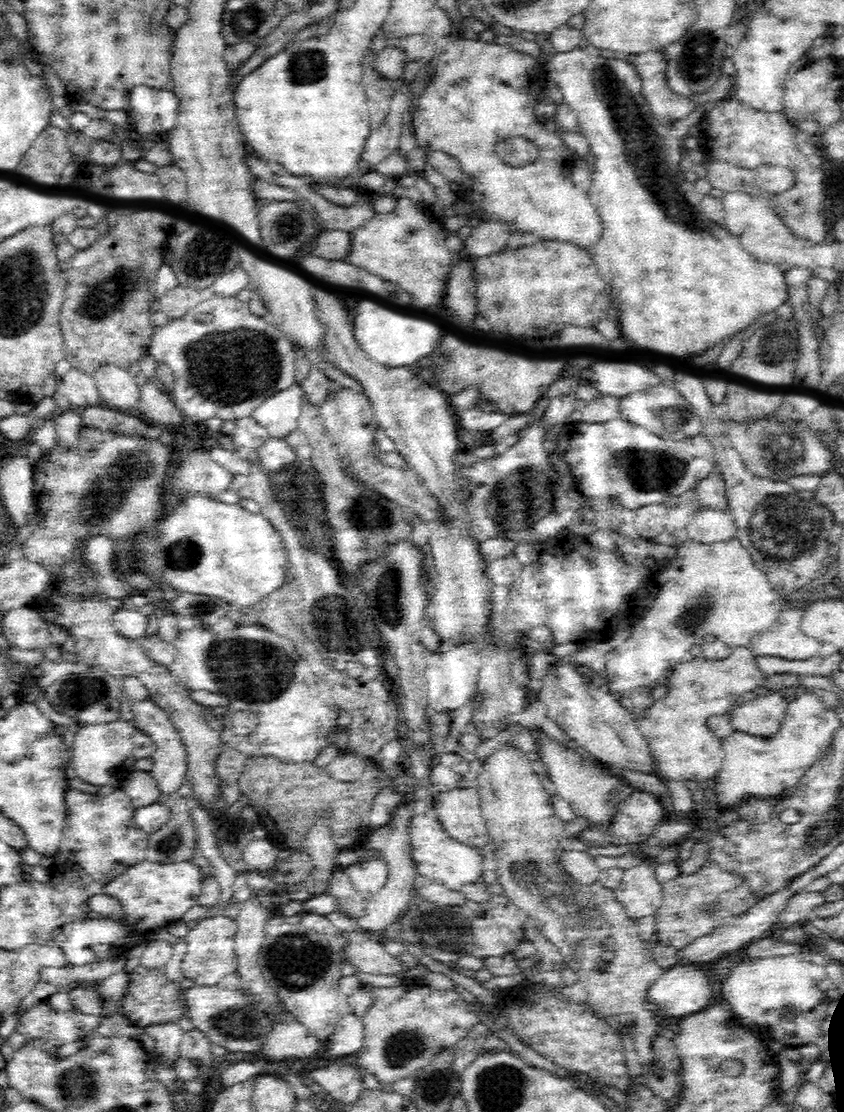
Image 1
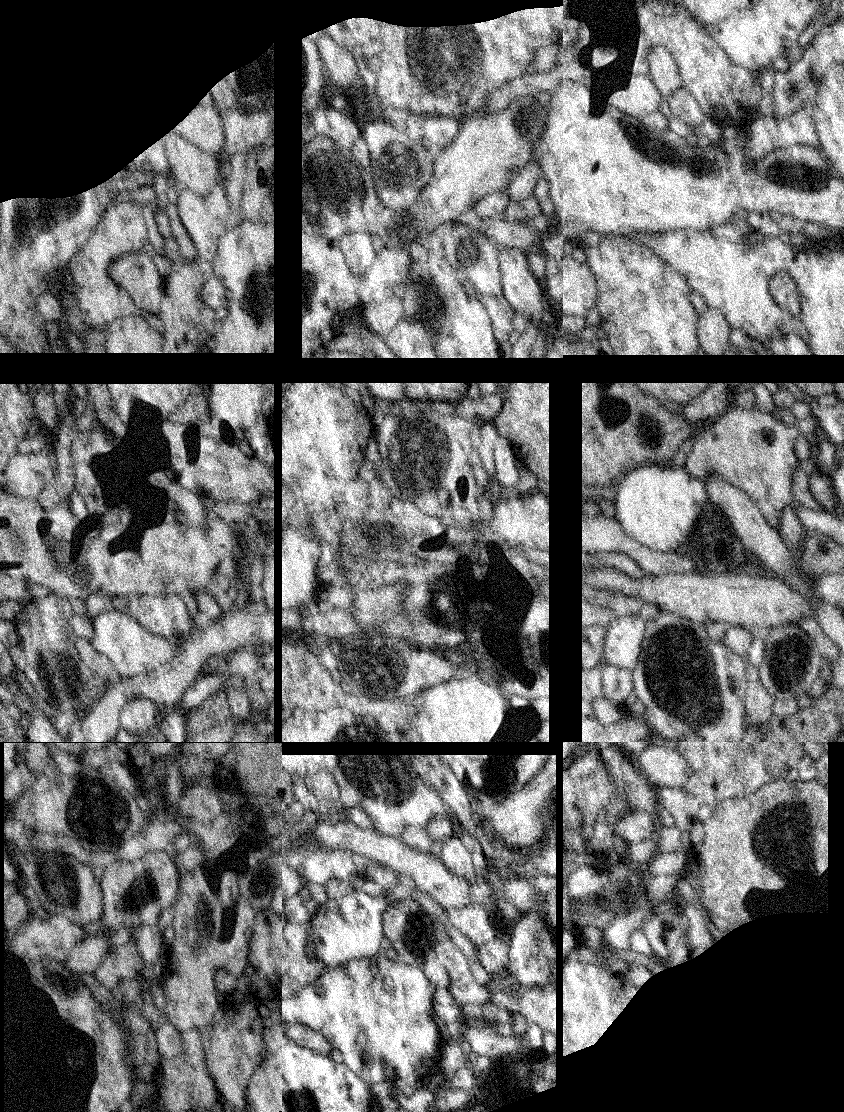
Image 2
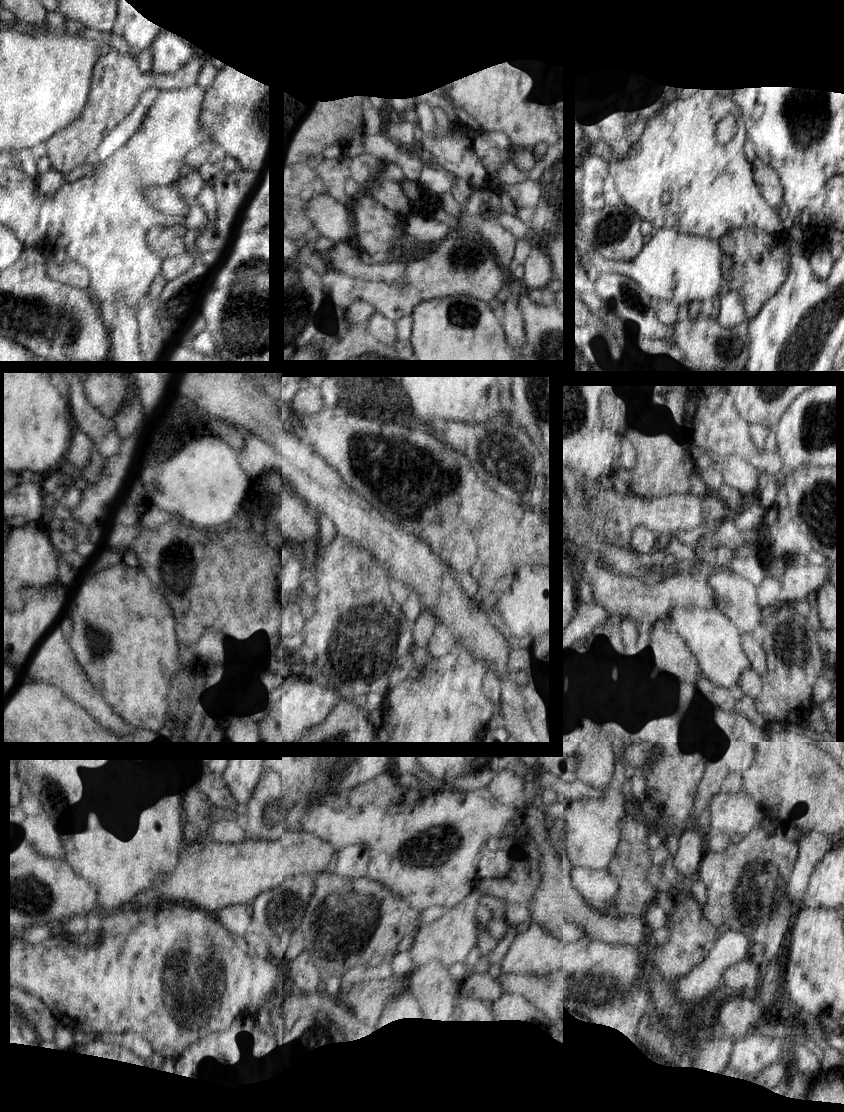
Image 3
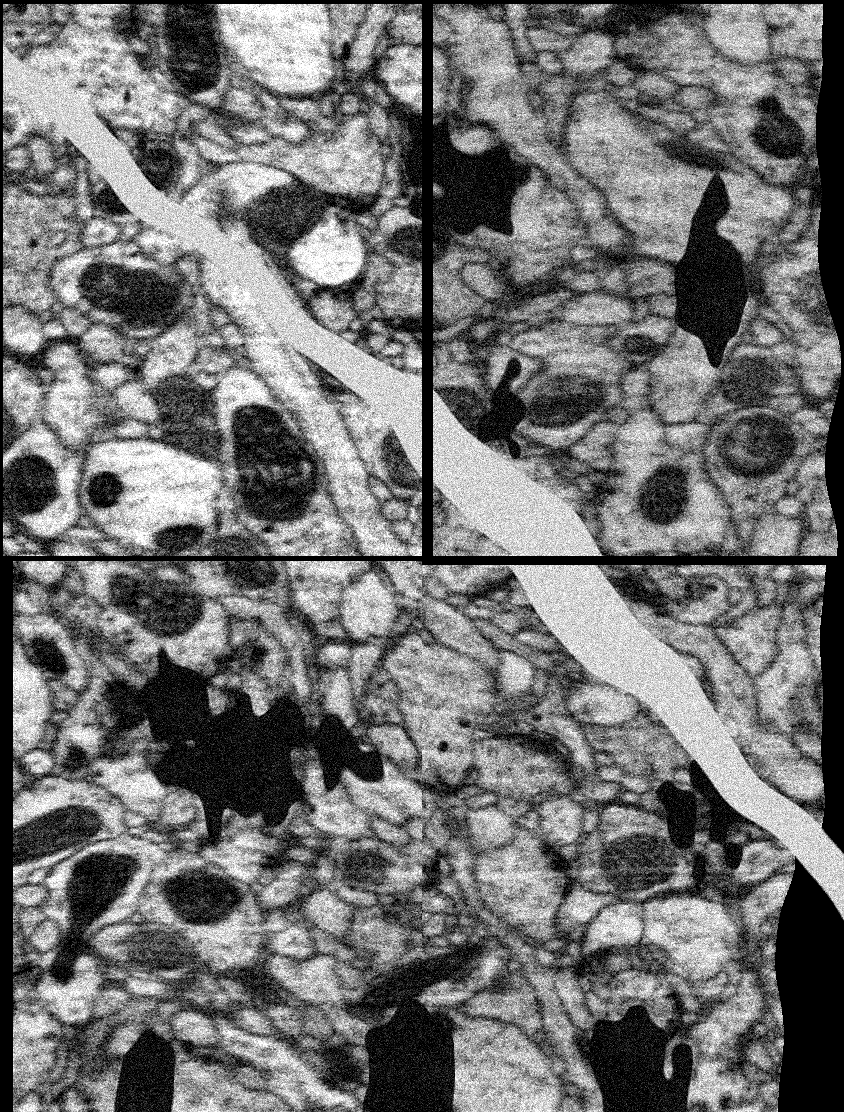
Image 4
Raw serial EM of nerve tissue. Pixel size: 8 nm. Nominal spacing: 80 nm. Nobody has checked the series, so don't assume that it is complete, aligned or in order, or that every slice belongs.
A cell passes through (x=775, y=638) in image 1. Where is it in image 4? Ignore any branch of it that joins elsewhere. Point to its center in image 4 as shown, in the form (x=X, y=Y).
(x=775, y=539)

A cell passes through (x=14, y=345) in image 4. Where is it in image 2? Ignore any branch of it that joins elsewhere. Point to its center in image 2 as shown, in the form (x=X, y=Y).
(x=662, y=765)

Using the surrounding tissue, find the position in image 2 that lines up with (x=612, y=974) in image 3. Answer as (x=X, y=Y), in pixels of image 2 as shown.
(x=47, y=228)

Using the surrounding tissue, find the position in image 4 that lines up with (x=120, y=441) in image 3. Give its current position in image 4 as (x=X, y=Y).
(x=286, y=135)

